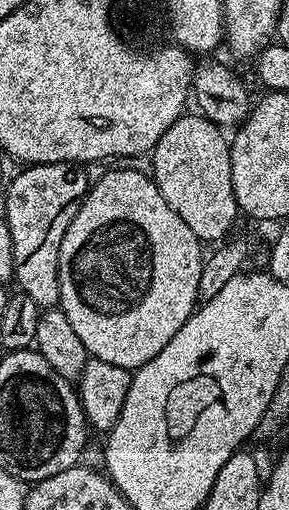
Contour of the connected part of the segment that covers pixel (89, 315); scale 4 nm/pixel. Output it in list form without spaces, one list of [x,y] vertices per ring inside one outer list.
[[[119,168],[105,173],[96,184],[94,181],[73,222],[69,222],[69,230],[65,230],[59,251],[58,307],[69,318],[69,326],[81,338],[88,357],[128,370],[157,358],[169,346],[173,334],[185,326],[200,299],[199,283],[205,259],[193,230],[169,210],[154,179],[144,172]]]

